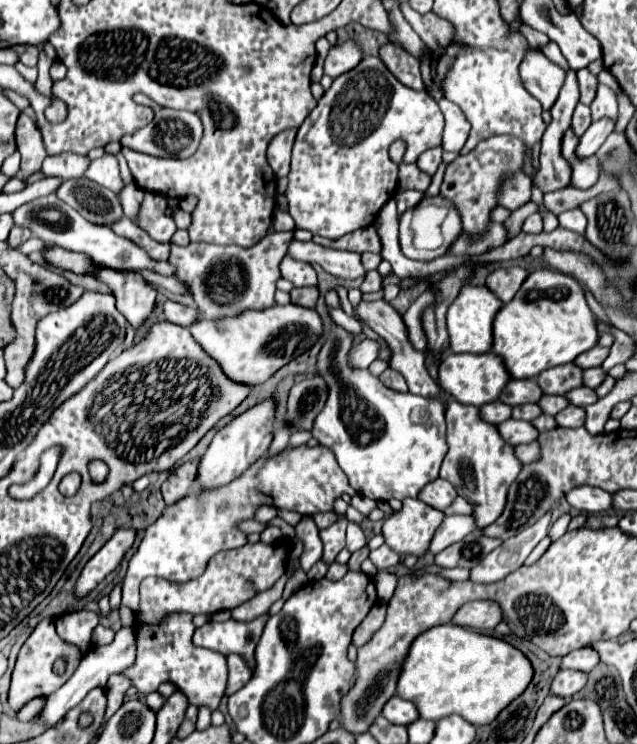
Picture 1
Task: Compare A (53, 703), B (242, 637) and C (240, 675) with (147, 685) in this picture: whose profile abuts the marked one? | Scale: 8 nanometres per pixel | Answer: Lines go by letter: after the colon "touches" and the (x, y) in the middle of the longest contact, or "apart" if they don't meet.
A: touches (135, 651)
B: touches (205, 647)
C: touches (228, 674)

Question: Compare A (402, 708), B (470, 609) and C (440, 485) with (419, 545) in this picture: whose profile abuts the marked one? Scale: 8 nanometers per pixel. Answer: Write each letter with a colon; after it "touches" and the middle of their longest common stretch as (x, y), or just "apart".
A: apart
B: apart
C: touches (429, 505)

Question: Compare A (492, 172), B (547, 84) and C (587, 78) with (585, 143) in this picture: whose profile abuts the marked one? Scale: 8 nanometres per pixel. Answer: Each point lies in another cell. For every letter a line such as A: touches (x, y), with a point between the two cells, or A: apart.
A: apart
B: apart
C: apart

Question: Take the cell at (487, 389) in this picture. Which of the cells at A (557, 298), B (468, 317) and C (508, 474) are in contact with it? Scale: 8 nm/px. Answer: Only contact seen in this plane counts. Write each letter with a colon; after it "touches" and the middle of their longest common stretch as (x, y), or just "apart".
A: touches (503, 362)
B: touches (468, 352)
C: touches (465, 404)

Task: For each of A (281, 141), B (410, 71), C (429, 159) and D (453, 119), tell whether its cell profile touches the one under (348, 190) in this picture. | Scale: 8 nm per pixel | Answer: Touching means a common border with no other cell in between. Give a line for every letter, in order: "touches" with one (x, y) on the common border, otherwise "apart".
A: touches (291, 151)
B: touches (397, 78)
C: touches (426, 150)
D: touches (444, 121)

